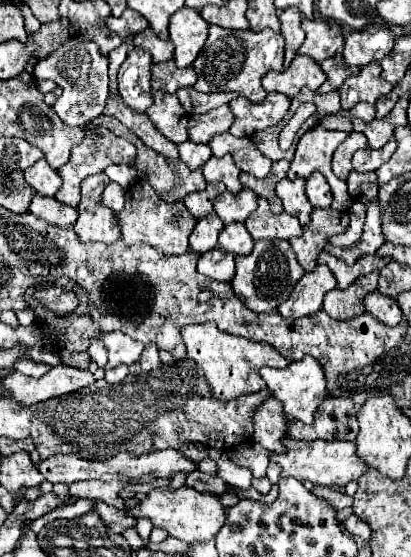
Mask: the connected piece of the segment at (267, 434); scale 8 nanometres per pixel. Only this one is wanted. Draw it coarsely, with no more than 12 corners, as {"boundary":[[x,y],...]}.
{"boundary":[[276,399],[254,413],[254,441],[286,451],[286,415]]}

